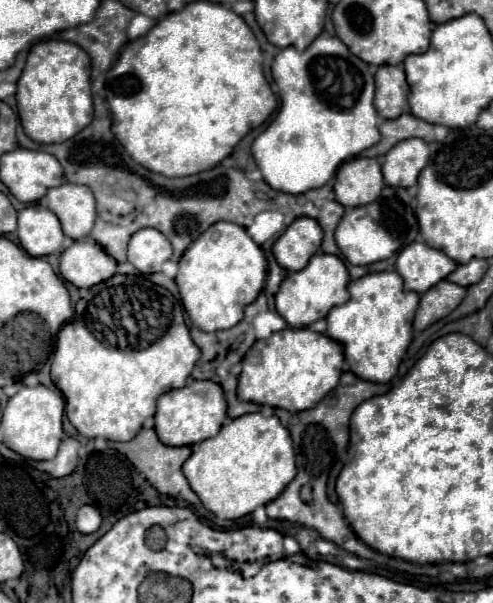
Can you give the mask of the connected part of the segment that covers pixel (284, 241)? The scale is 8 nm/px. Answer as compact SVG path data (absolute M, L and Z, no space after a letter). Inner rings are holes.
M300 217L276 239L272 251L282 269L300 271L308 265L308 259L318 253L320 245L320 225L310 217Z

